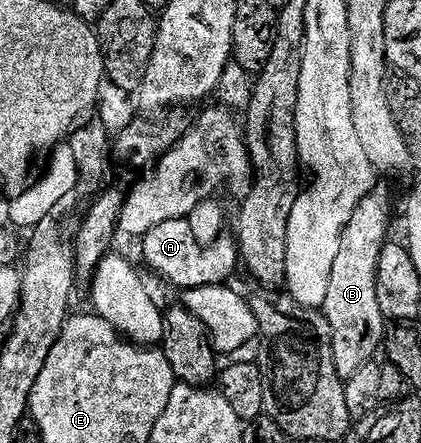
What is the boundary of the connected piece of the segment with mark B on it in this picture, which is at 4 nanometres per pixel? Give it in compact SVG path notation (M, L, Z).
M376 187L372 193L369 193L365 199L361 199L361 203L357 207L357 211L353 211L353 219L349 219L349 223L343 228L343 238L341 239L341 251L337 251L337 259L333 259L333 275L329 275L329 295L325 295L325 303L321 306L321 312L327 317L327 325L331 329L331 342L333 343L333 355L335 356L335 366L340 377L346 379L353 375L353 371L360 369L365 363L369 363L376 356L375 352L380 352L381 346L385 341L385 318L381 311L381 303L377 303L377 259L381 259L381 251L389 240L389 232L391 229L391 193L383 187Z

